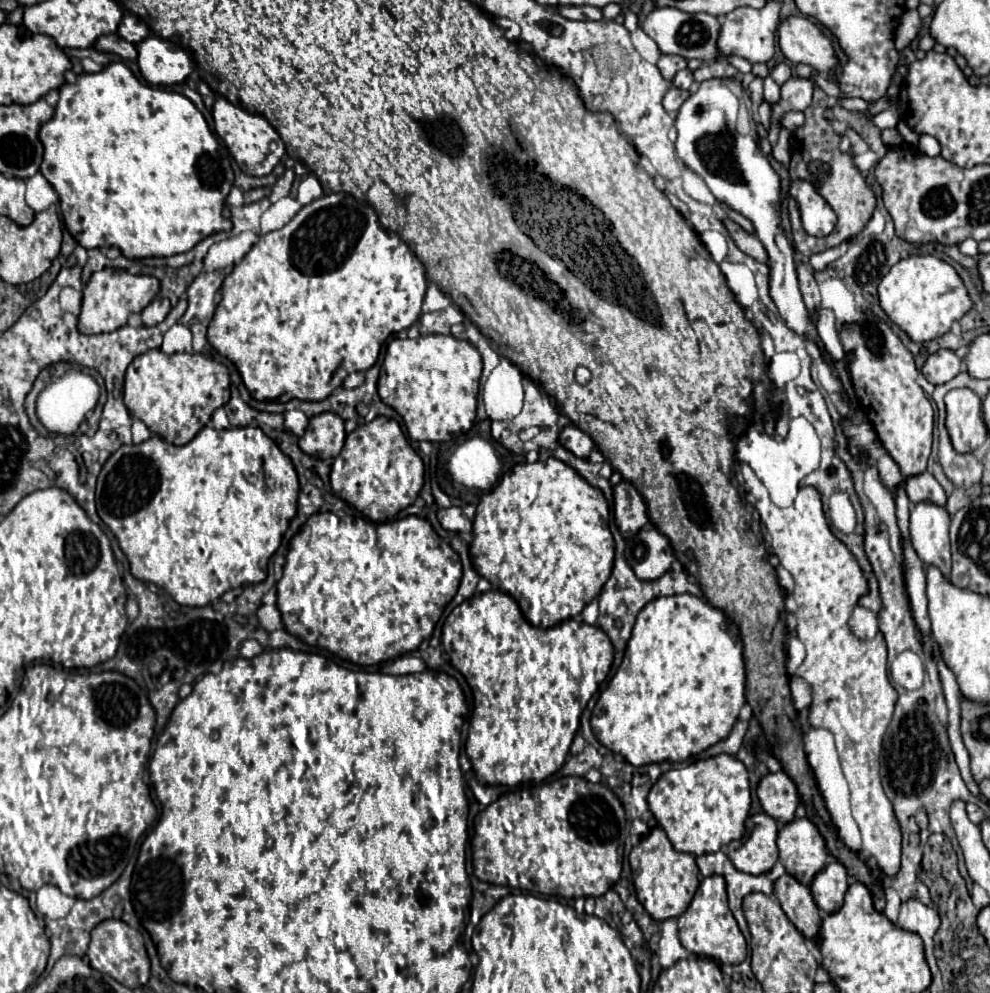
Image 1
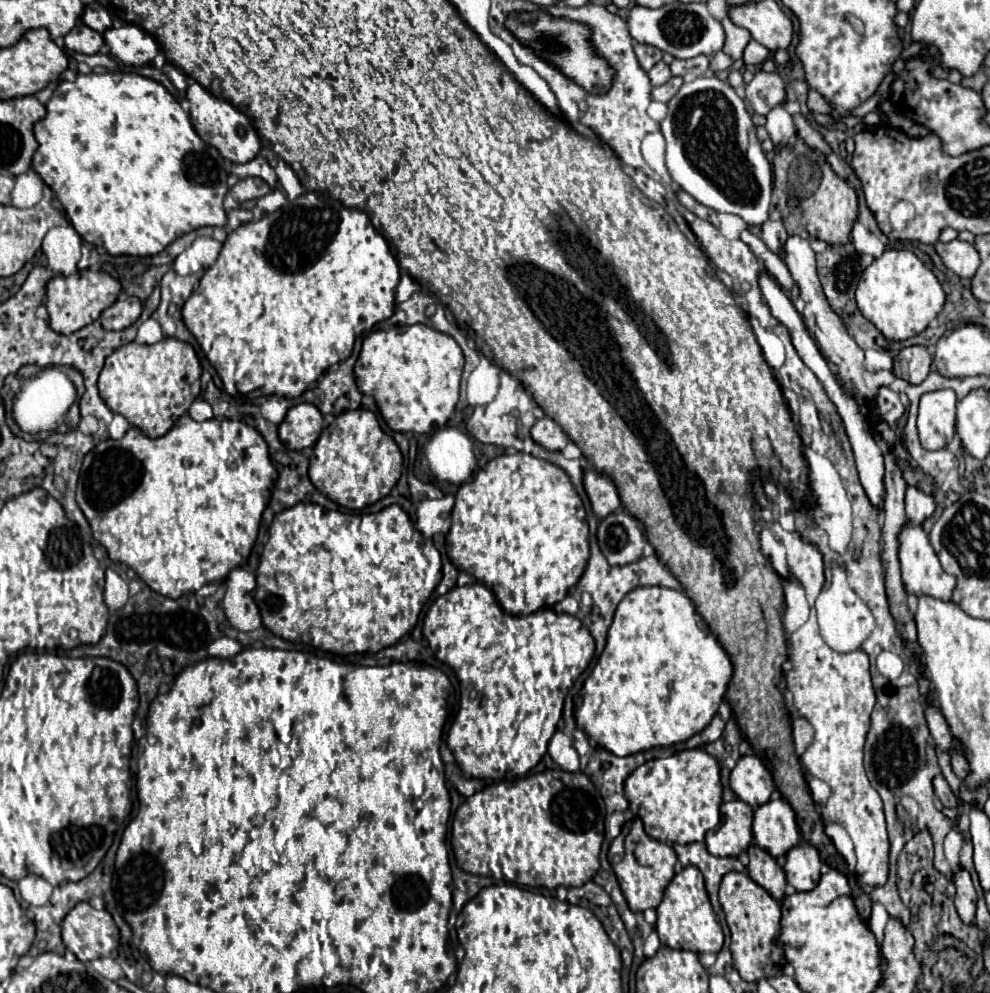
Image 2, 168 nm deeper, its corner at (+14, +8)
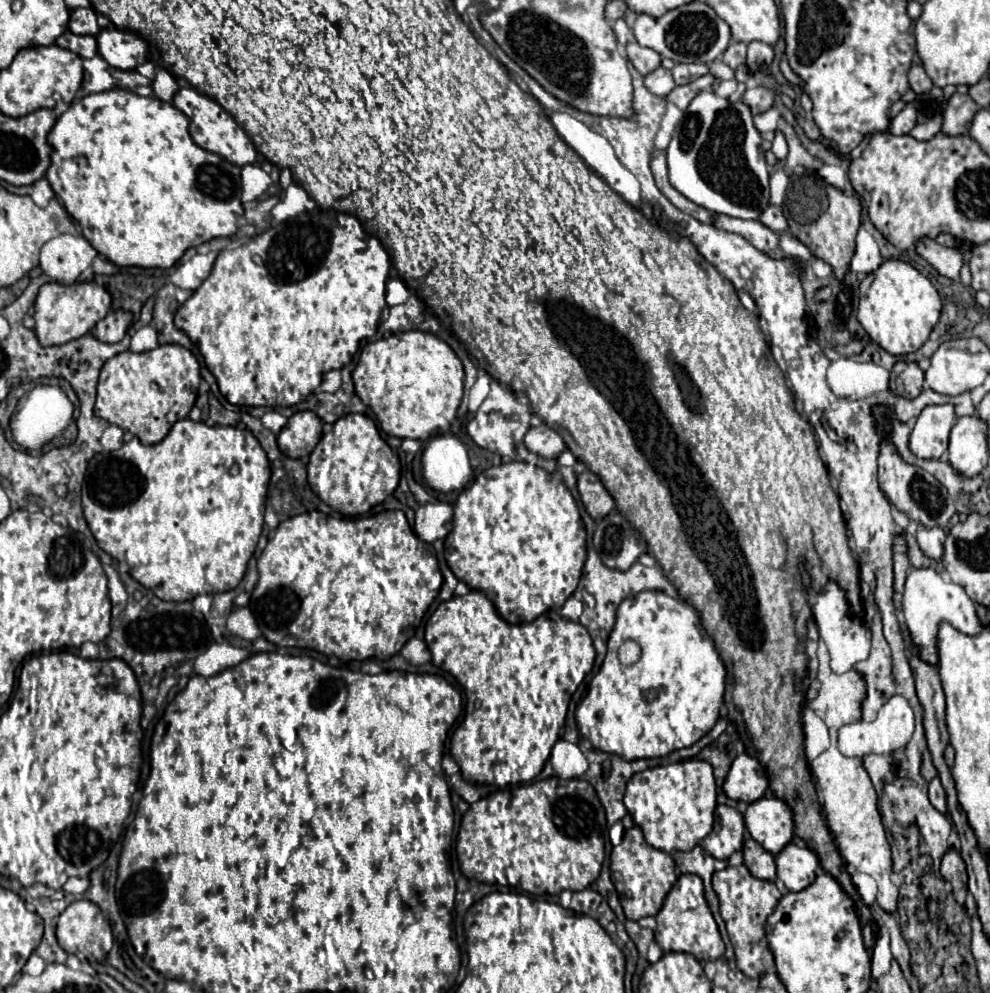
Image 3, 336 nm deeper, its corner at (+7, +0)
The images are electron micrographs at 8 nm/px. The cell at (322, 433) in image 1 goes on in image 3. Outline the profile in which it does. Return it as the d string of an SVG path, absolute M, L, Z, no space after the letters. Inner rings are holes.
M312 411L294 413L284 429L278 433L276 441L284 455L292 459L300 459L312 453L316 443L322 437L322 421Z

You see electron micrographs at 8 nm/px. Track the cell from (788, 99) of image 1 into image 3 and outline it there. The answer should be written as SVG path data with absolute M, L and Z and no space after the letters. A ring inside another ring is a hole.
M754 87L754 89L748 89L742 97L742 101L750 107L752 115L758 115L758 113L764 113L768 111L772 105L774 105L774 91L766 89L766 87Z

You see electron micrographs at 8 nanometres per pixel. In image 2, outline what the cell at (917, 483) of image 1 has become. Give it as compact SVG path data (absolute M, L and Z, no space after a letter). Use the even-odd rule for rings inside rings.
M909 485L907 493L905 493L905 509L907 509L907 517L911 521L923 523L923 519L935 511L935 499L931 495L927 495L925 491L921 491L919 487Z

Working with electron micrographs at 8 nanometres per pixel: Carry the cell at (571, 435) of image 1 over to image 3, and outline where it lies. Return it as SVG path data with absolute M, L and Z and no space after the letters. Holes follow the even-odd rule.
M548 425L530 427L524 435L524 445L544 459L556 459L566 449L562 437L554 429L548 429Z

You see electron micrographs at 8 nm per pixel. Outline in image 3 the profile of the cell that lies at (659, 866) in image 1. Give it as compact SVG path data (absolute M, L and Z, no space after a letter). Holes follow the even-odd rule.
M638 827L628 829L624 833L622 843L612 849L610 873L612 873L612 883L618 891L624 915L626 915L626 919L632 919L632 921L638 921L648 915L656 915L662 907L664 897L668 895L668 891L672 889L672 885L676 881L674 859L668 853L650 847L644 841L642 831Z

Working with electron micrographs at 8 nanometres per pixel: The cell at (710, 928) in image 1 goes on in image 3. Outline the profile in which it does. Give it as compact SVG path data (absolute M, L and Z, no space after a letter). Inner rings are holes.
M680 875L666 895L662 909L656 913L656 931L654 931L654 941L660 945L662 951L680 951L680 953L690 953L698 961L716 961L718 957L724 955L724 943L718 933L718 925L706 905L704 899L704 887L700 877L696 875Z

